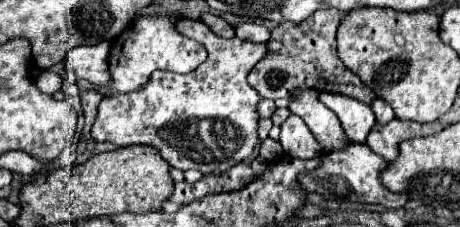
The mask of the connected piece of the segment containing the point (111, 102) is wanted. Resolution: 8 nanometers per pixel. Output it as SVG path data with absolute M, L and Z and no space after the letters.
M182 19L178 21L178 31L198 43L202 43L208 51L208 59L186 75L170 73L170 71L154 71L148 83L140 91L132 91L118 97L104 97L98 107L98 117L92 125L92 137L96 141L110 141L116 147L126 145L152 145L162 157L176 169L200 169L204 175L224 173L236 163L250 157L250 153L258 145L258 99L260 95L248 85L248 73L254 65L266 55L266 45L242 41L238 37L224 39L214 35L202 21Z

